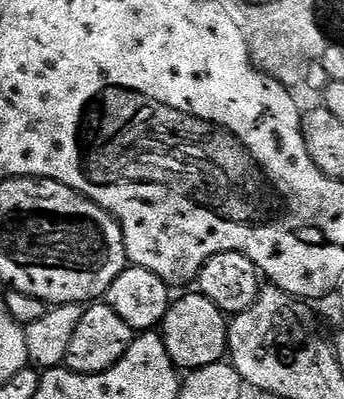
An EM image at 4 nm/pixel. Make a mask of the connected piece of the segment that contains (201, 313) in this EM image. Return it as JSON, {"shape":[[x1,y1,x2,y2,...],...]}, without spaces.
{"shape":[[191,290,188,296,183,296,172,303,171,309,165,314,161,325,161,335,169,358,174,362,176,369,190,370,193,368,204,368,220,363,228,355,227,334,229,331,228,317,209,298,200,296,198,291]]}

